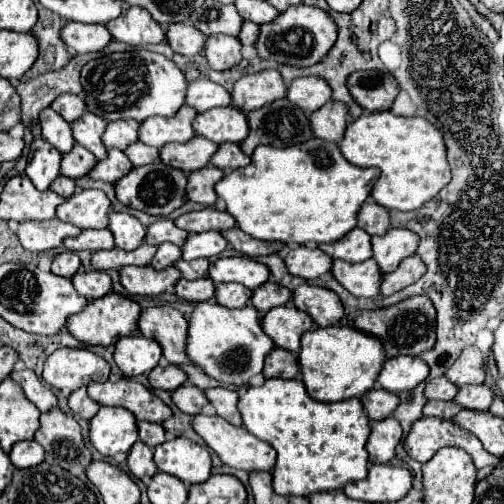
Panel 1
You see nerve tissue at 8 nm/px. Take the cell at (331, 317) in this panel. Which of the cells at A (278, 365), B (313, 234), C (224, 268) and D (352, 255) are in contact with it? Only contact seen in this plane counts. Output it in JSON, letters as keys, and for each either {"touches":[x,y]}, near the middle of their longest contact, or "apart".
{"A":"apart","B":"apart","C":"apart","D":"apart"}

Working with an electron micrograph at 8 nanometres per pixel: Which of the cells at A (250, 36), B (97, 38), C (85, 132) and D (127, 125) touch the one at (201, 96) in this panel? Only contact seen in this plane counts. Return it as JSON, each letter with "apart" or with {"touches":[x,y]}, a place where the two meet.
{"A":"apart","B":"apart","C":"apart","D":"apart"}

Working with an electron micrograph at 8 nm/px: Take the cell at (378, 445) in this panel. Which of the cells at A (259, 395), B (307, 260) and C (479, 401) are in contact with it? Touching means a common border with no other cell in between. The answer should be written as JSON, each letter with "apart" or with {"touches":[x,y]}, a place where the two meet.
{"A":{"touches":[366,442]},"B":"apart","C":"apart"}

